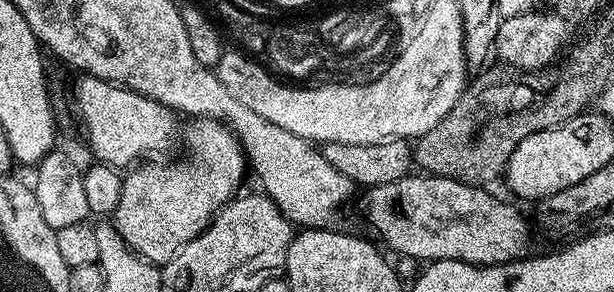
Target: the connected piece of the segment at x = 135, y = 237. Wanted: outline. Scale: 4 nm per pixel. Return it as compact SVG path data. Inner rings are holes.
M209 116L192 118L187 122L189 124L185 128L183 125L182 136L184 132L184 148L188 153L173 164L144 162L133 167L124 176L122 199L118 201L114 213L114 223L122 238L126 238L129 246L143 260L157 266L168 264L183 244L189 244L212 225L216 213L241 191L240 183L244 180L244 168L246 172L246 157L240 146L240 139L226 125L220 120L211 120Z

